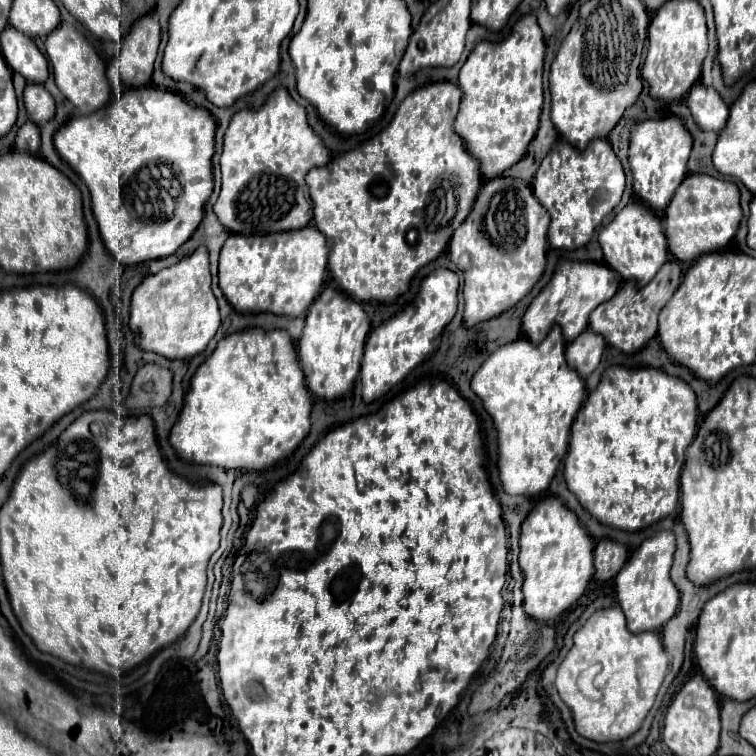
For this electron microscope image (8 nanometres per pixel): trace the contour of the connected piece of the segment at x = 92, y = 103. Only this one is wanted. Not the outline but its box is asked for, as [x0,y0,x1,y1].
[46,25,112,115]

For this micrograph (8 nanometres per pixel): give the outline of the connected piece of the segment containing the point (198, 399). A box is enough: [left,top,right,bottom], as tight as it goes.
[168,329,312,471]

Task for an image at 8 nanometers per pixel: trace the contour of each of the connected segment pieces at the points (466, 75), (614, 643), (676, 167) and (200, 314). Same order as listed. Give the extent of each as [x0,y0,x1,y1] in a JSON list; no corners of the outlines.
[[454,15,544,179],[556,605,668,743],[628,117,692,211],[130,247,220,361]]

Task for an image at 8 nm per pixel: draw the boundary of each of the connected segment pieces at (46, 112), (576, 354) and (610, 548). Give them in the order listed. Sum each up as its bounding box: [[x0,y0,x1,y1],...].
[[24,83,54,125],[566,329,604,379],[594,539,628,581]]

